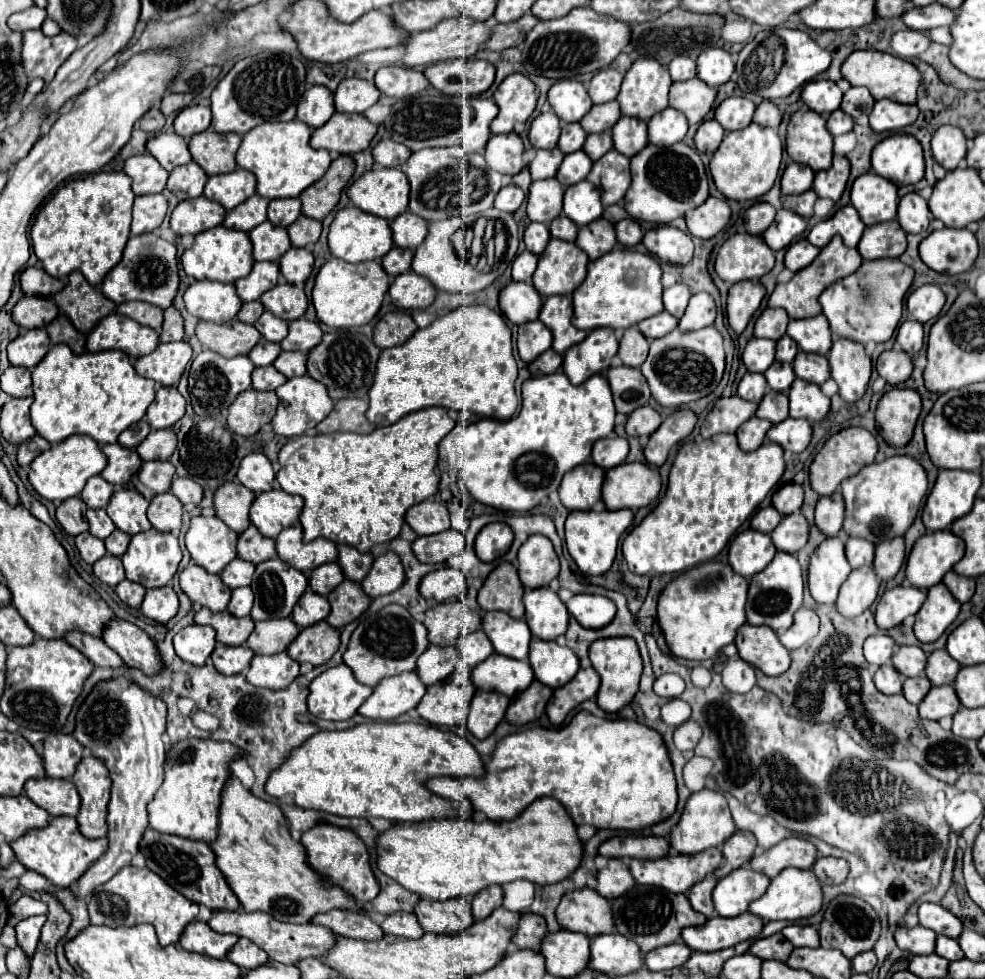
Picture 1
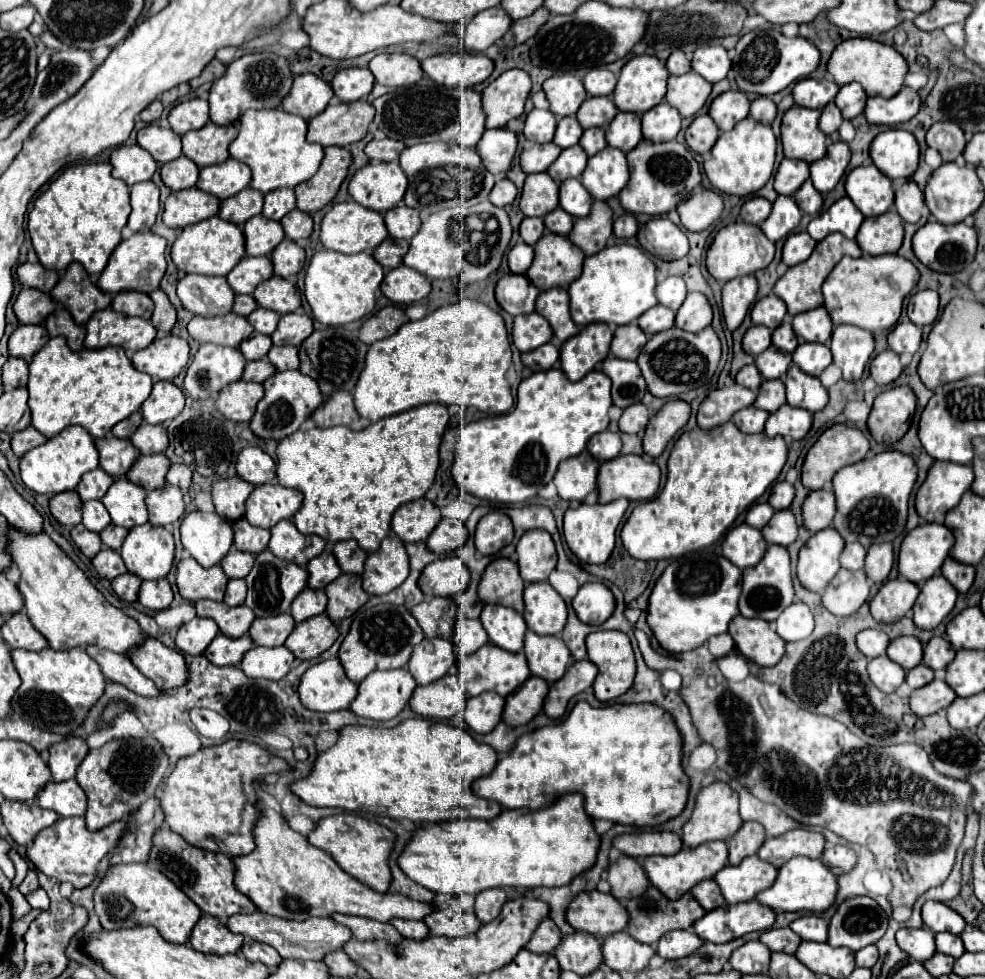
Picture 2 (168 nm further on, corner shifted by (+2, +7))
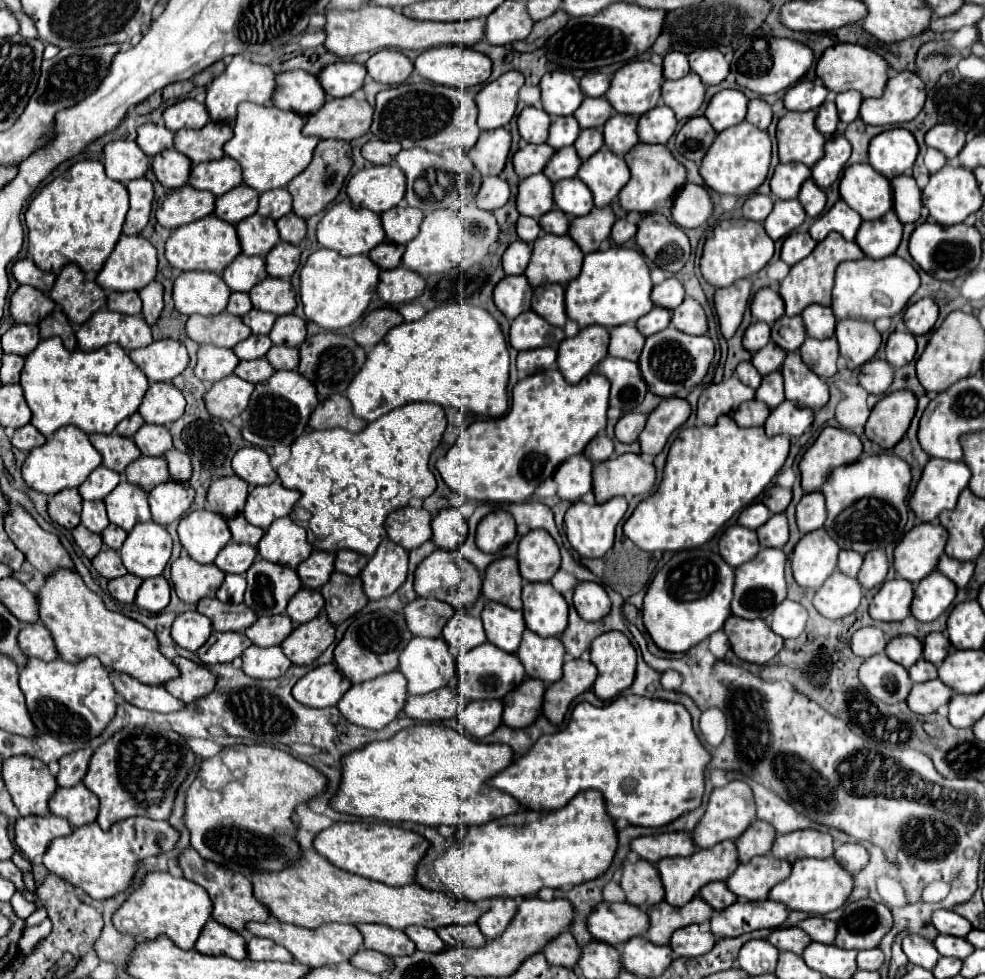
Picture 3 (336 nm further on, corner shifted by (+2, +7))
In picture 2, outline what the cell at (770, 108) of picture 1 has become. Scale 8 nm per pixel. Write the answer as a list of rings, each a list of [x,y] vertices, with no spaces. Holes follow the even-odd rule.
[[[758,97],[750,105],[750,117],[756,119],[758,123],[770,125],[776,117],[776,103],[770,97]]]

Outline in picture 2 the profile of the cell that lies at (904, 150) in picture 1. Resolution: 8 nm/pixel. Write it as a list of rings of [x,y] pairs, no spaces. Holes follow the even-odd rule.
[[[888,129],[872,141],[870,157],[874,165],[890,179],[908,179],[914,175],[920,159],[920,149],[912,133]]]

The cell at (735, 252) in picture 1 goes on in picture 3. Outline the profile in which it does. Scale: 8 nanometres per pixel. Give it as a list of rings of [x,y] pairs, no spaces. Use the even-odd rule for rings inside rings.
[[[724,219],[714,227],[712,237],[708,237],[704,243],[700,271],[702,271],[702,277],[712,287],[716,289],[728,287],[736,279],[758,273],[762,267],[766,267],[772,255],[774,255],[774,241],[768,237],[762,223],[748,221],[748,219]]]

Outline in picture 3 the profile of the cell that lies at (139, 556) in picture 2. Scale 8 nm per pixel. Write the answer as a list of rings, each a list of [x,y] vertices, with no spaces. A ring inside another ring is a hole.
[[[154,521],[136,523],[120,549],[120,555],[124,567],[132,575],[142,579],[162,575],[172,555],[170,533]]]

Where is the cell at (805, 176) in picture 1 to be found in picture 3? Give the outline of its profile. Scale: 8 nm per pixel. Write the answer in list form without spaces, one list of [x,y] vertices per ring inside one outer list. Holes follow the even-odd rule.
[[[786,163],[776,165],[774,175],[770,179],[772,193],[778,199],[798,199],[798,191],[802,187],[802,181],[810,177],[810,169],[802,163]]]

